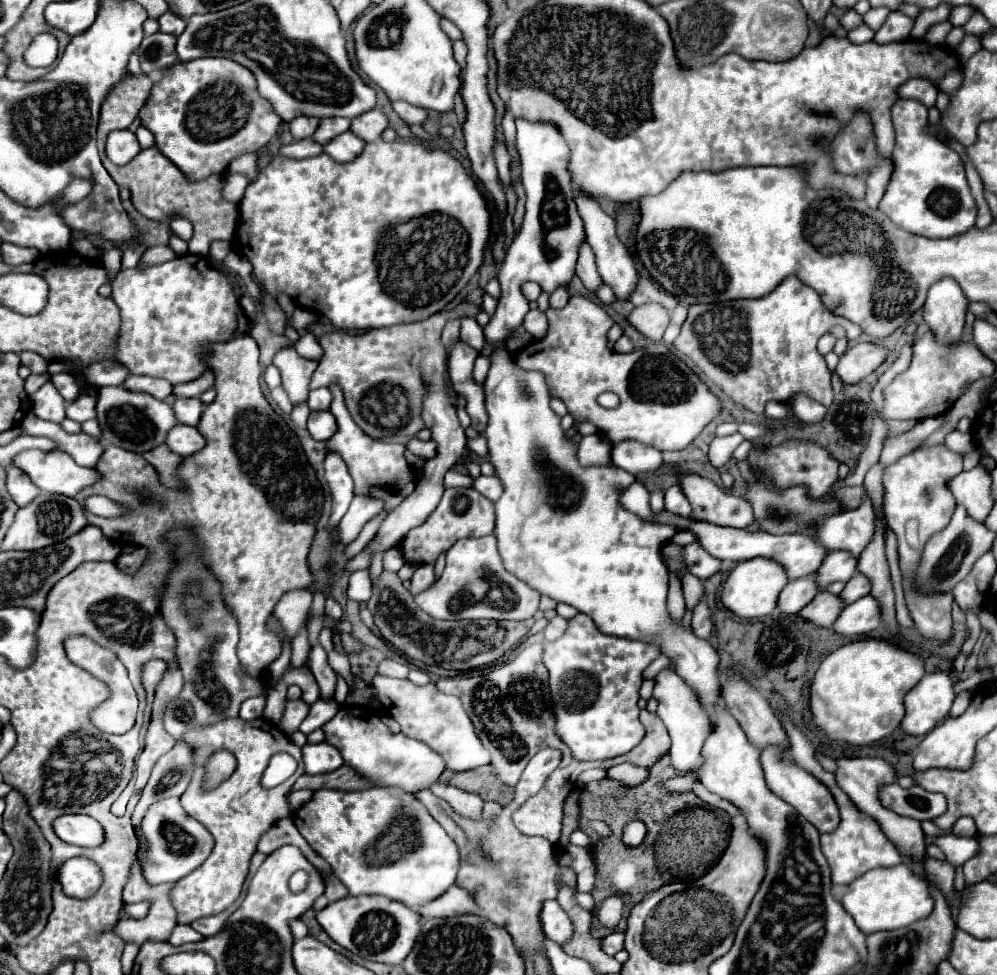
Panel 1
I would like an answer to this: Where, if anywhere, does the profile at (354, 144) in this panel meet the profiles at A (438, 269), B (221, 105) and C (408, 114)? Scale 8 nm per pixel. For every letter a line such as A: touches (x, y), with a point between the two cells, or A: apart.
A: touches (345, 161)
B: apart
C: apart

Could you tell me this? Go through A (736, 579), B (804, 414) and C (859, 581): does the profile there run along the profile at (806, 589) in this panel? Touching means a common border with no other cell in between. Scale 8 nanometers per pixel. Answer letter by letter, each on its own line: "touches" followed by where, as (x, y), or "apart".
A: touches (779, 596)
B: apart
C: apart

